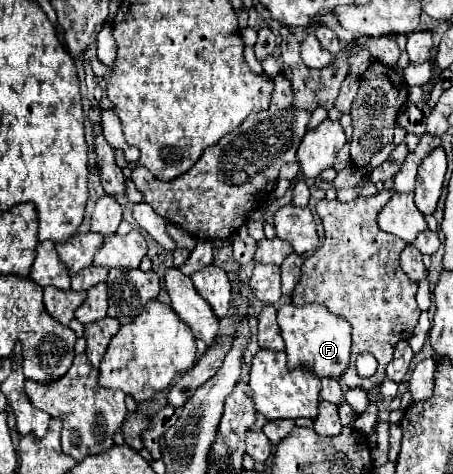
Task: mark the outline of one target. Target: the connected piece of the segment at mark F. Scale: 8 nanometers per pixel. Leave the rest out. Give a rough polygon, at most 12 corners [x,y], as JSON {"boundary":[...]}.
{"boundary":[[285,304],[277,324],[291,370],[347,370],[351,324],[317,304]]}

